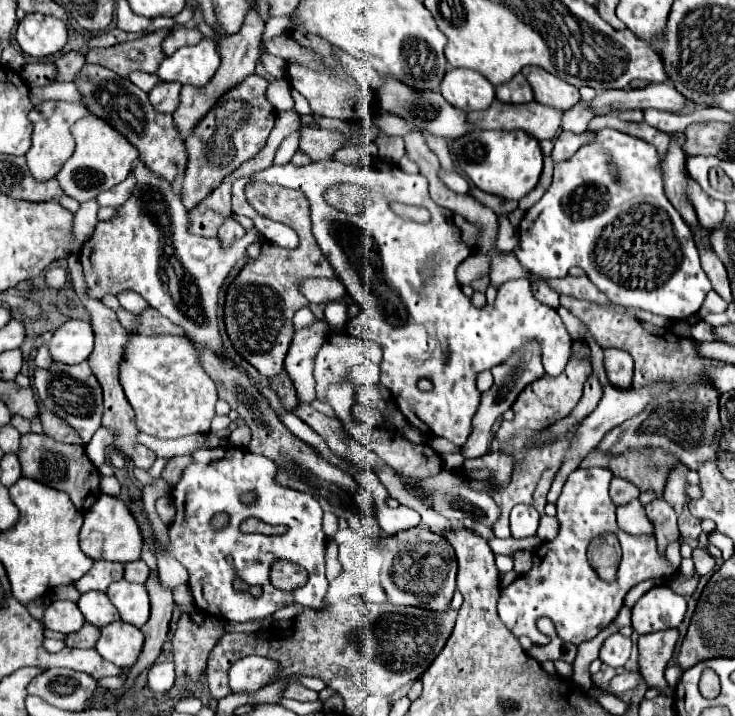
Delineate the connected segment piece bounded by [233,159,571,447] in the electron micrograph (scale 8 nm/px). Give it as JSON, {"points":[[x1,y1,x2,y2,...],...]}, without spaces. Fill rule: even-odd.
{"points":[[327,159,305,167,291,163,281,167,271,165,251,175,251,181,247,177,237,179,233,183,233,213,249,217,267,241,295,249,299,245,295,229,255,213,247,203,245,187,255,181,297,189,309,199,315,241,331,267,339,271,339,279,345,281,349,295,361,305,359,339,381,343,381,383,391,391,399,411,413,427,463,447,473,431,471,421,481,403,481,393,475,387,477,375,497,363,505,363,513,353,525,349,527,343,541,345,543,367,549,375,559,375,565,369,571,353,571,337,557,311,531,295,531,283,527,279,503,283,497,299,483,307,475,307,461,291,455,279,455,267,471,255,477,229,460,215,433,203,423,175,409,175,387,161,379,161,377,169,371,169,361,163,343,165],[341,183,367,187,363,213,347,215,323,199,329,187],[389,201,423,205,429,209,431,219,427,223,409,221,397,215,389,207],[383,287,387,287,387,295,379,293],[421,377,433,383,431,391,417,387]]}

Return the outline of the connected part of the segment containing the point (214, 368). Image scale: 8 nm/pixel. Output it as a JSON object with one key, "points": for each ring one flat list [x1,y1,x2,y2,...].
{"points":[[195,345,199,351,199,359,203,369,209,373,209,377,215,381,217,391,219,391,219,399,225,399,231,409,235,409,239,413,239,417,247,423,247,427,251,429,253,437,251,443,247,445,247,449,251,453,259,453,265,457,271,457,277,465,279,465,279,473,277,473,277,483,281,487,289,487,289,489,297,489,297,491,305,491,309,495,313,495,323,511,331,511,337,517,345,519,349,523,349,527,353,531,357,531,361,537,369,537,369,539,379,539,381,537,381,527,377,523,375,517,375,503,373,497,367,489,363,489,349,473,333,467,331,463,327,463,325,459,321,459,307,443,299,441,275,415,275,411,271,411,271,407,267,405,267,401,261,397,261,393,253,387,253,383,237,373,231,365,223,363,215,353,201,349,199,345]]}

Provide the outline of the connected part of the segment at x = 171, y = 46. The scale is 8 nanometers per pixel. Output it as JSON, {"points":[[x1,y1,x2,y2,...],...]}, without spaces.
{"points":[[175,27,167,39,163,39,161,47,163,47,163,53,165,55,171,55,175,53,179,47,185,47,185,45,195,45,201,41,201,33,197,29,187,29,187,27]]}

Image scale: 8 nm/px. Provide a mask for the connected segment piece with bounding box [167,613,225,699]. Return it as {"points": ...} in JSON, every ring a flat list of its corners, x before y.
{"points":[[187,613,181,615,177,631,173,635,173,663,175,663,175,685,167,691,173,699,185,699,191,689,199,683,201,675,207,669,207,657,211,647,217,643,219,635,225,633,225,621,219,621,215,617,205,617,201,625,195,625]]}

